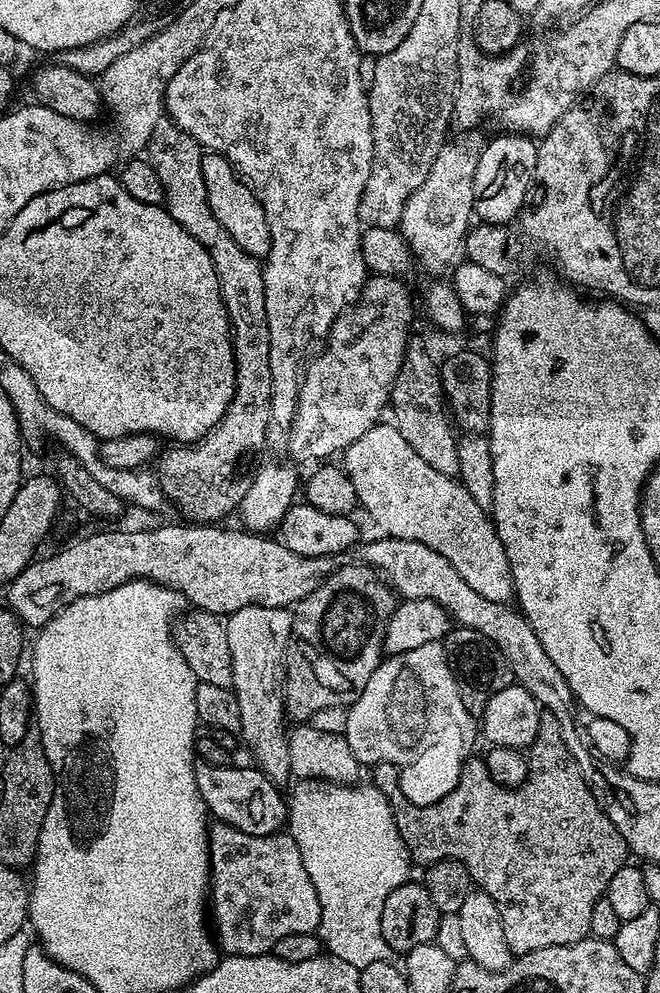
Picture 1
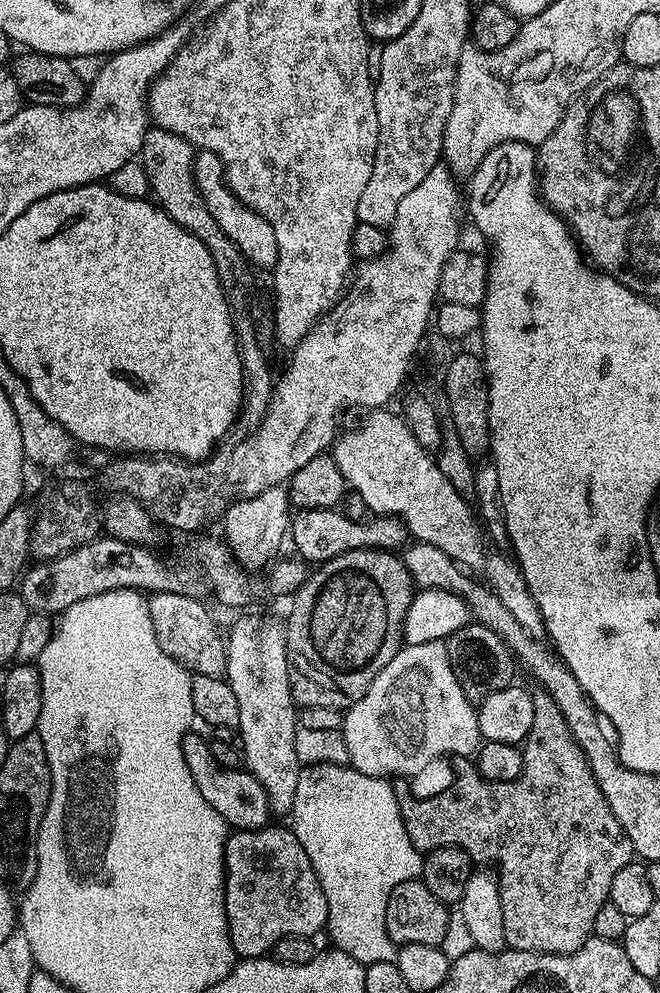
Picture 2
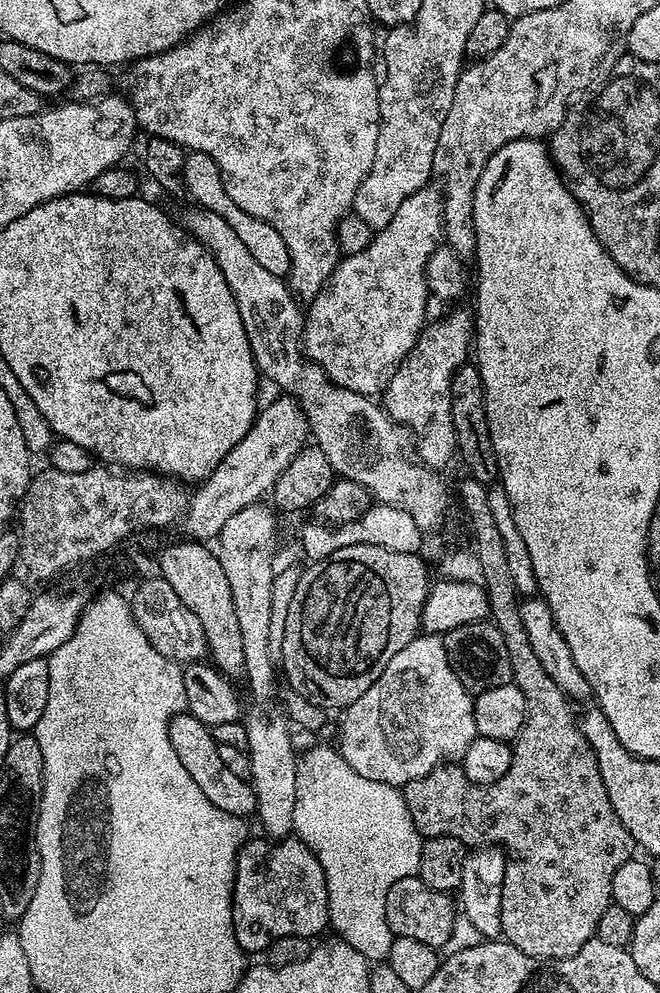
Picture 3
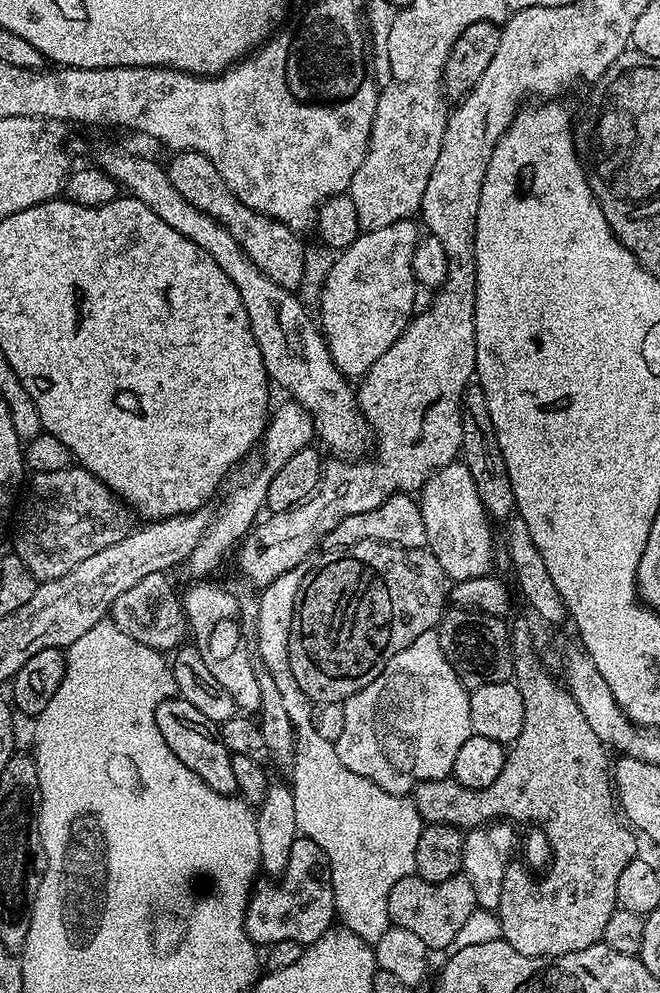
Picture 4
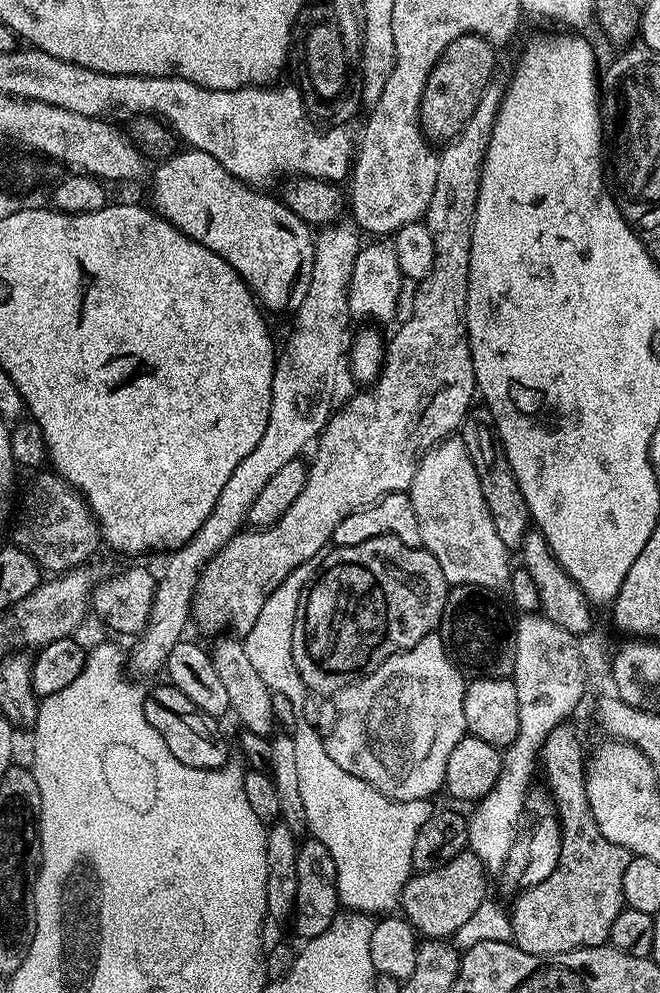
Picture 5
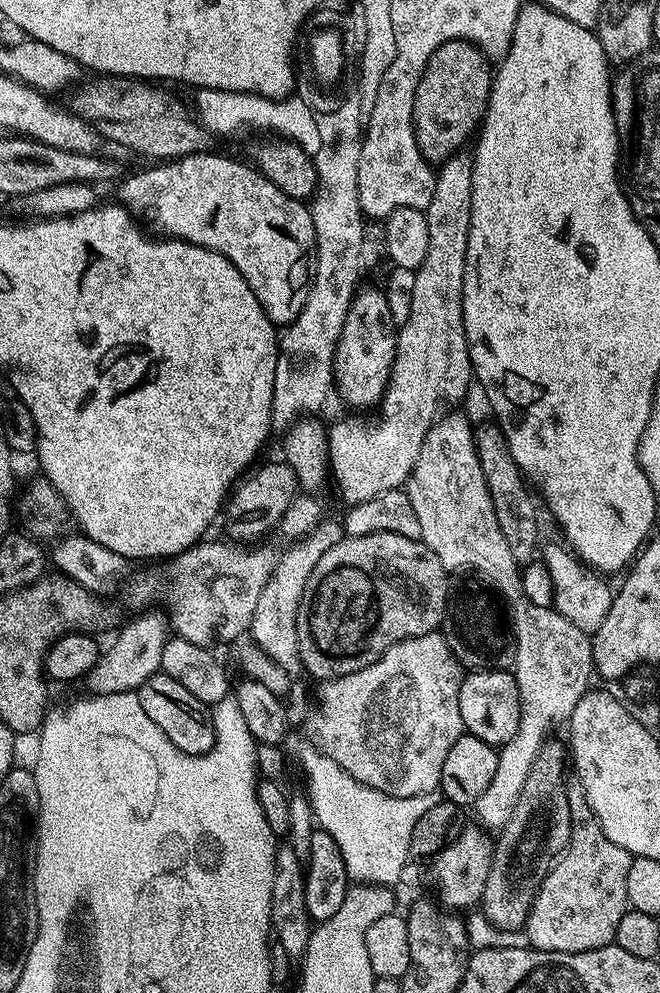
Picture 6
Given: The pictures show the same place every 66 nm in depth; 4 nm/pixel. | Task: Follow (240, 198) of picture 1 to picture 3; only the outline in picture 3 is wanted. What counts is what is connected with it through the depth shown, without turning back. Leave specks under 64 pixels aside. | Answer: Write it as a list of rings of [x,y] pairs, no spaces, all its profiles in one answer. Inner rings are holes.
[[[188,152],[185,155],[182,188],[185,193],[188,191],[196,199],[193,201],[199,207],[226,218],[226,222],[230,222],[230,226],[238,234],[238,238],[242,238],[242,242],[246,242],[246,250],[250,250],[250,254],[254,254],[254,259],[260,265],[266,266],[266,270],[270,270],[270,274],[287,277],[288,271],[292,267],[290,266],[290,250],[286,250],[286,242],[282,242],[282,234],[278,234],[278,230],[274,230],[274,226],[246,214],[246,210],[242,210],[238,206],[234,206],[234,202],[230,202],[230,194],[226,194],[220,171],[214,158],[210,158],[210,154]]]

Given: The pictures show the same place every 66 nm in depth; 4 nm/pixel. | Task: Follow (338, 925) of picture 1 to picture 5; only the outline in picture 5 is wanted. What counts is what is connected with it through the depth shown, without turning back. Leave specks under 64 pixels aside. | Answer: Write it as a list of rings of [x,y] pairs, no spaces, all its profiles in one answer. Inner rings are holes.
[[[300,720],[296,724],[296,729],[291,729],[290,735],[293,738],[295,747],[295,759],[298,765],[298,783],[302,794],[303,809],[305,811],[305,822],[307,831],[310,833],[311,839],[318,840],[326,846],[326,850],[330,850],[330,858],[334,858],[334,866],[336,867],[336,889],[340,895],[341,905],[345,909],[353,912],[362,912],[365,914],[373,914],[372,912],[380,912],[376,914],[384,914],[389,910],[397,907],[400,899],[400,892],[404,889],[404,884],[413,875],[412,851],[414,850],[414,838],[418,834],[418,830],[422,826],[422,822],[426,822],[426,818],[432,815],[434,808],[428,800],[391,800],[389,796],[383,796],[378,790],[374,790],[366,782],[362,782],[362,778],[354,778],[354,774],[350,774],[346,770],[342,770],[342,766],[338,766],[338,762],[334,762],[334,758],[330,758],[330,754],[324,745],[325,737],[316,733],[316,728],[308,720]]]

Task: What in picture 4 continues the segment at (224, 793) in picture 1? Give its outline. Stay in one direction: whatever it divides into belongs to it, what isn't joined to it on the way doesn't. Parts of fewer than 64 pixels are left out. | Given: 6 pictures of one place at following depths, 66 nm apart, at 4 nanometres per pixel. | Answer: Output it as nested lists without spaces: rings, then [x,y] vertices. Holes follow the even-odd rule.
[[[169,698],[156,707],[156,725],[166,742],[172,748],[172,753],[179,756],[180,761],[190,770],[198,774],[208,786],[217,790],[235,789],[236,779],[230,771],[230,753],[214,731],[212,721],[205,718],[201,712],[194,710],[190,702],[179,698]]]

